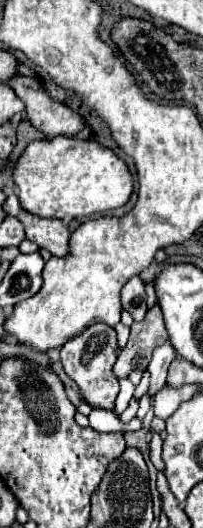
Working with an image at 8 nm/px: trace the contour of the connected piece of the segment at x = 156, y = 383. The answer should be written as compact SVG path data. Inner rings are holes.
M164 342L162 346L158 346L152 354L152 360L148 364L148 372L150 372L150 388L148 394L154 396L164 384L166 384L166 376L168 376L168 368L172 364L172 360L176 358L176 350L170 342Z

